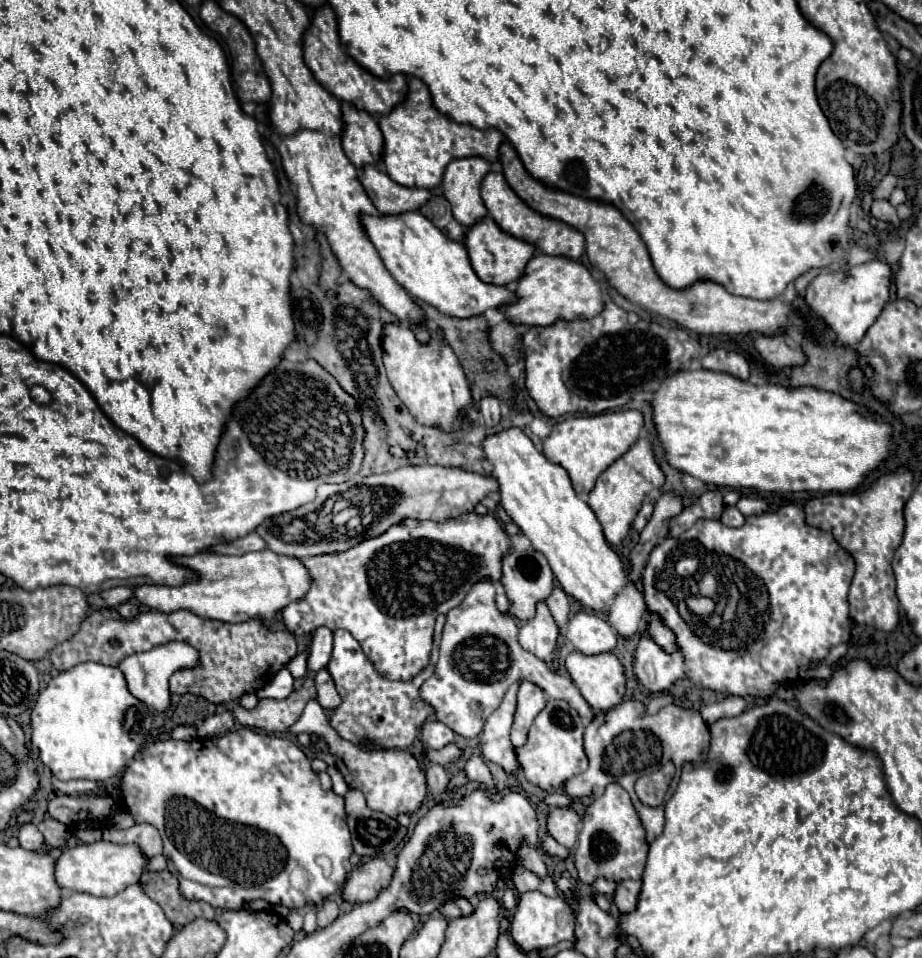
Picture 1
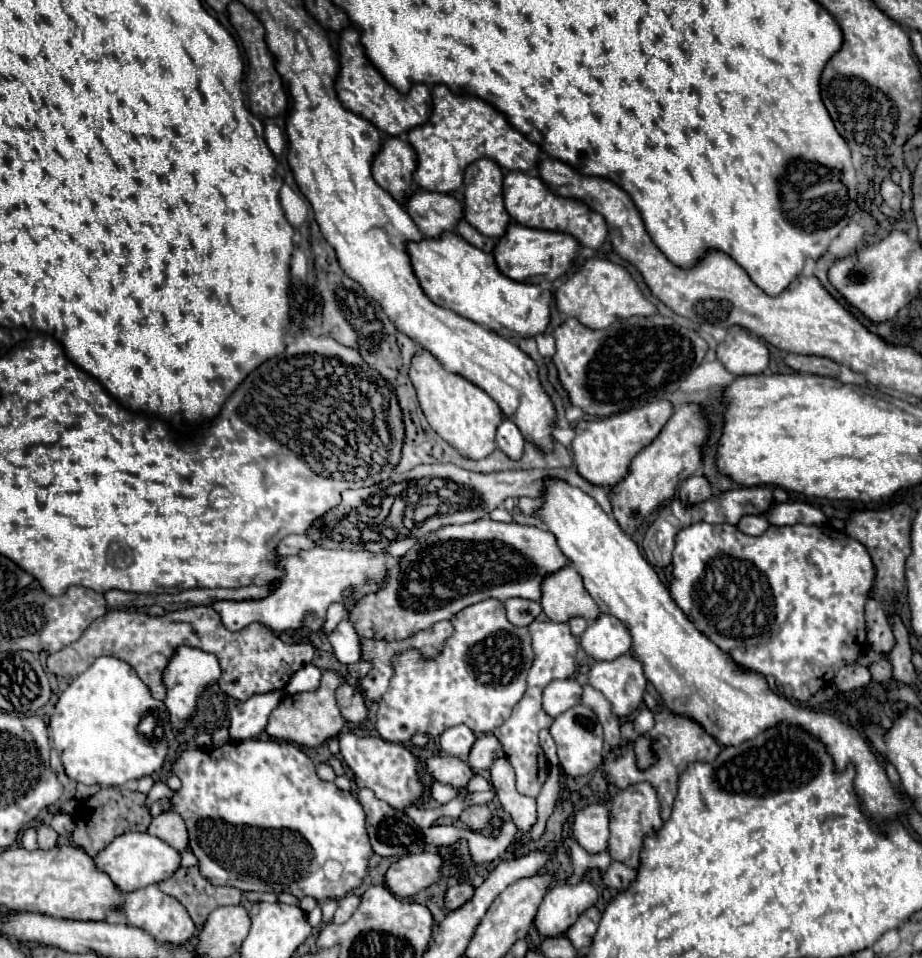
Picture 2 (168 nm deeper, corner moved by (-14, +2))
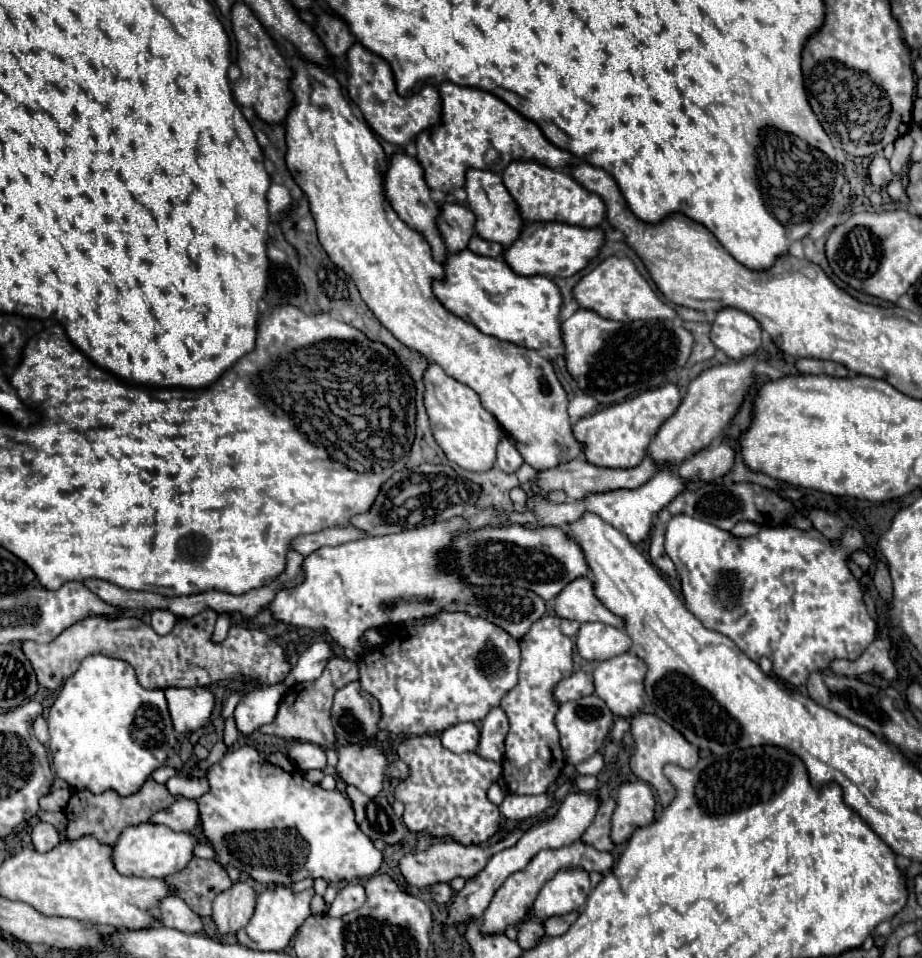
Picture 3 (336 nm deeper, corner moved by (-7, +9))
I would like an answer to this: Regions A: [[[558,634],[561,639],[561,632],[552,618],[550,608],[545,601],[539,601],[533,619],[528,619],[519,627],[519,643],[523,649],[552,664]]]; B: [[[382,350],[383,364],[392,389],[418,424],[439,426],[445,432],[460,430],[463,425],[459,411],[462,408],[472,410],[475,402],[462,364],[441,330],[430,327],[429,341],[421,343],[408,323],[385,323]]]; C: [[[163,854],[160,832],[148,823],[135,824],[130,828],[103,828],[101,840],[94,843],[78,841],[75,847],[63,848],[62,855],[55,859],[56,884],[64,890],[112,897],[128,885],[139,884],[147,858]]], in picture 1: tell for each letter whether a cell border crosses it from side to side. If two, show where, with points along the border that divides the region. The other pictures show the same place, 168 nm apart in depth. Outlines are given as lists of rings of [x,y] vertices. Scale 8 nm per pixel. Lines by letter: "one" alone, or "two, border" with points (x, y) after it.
A: one
B: one
C: two, border (102, 839), (119, 844), (133, 843), (146, 858)

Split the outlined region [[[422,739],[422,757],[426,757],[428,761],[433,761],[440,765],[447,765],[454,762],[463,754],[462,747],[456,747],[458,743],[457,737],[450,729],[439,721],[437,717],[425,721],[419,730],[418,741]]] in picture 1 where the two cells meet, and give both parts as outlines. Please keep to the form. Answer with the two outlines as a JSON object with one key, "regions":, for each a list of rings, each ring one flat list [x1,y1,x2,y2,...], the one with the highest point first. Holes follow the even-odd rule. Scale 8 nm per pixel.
{"regions":[[[437,717,425,721,419,730,418,741,422,746,432,747,434,749,441,749,445,745,456,743,457,737,450,729,439,721]],[[458,743,448,744,441,749,434,749,432,747,424,746,422,749,422,757,426,757,428,761,433,761,440,765,447,765,450,762,454,762,461,757,463,754,462,747,456,747]]]}

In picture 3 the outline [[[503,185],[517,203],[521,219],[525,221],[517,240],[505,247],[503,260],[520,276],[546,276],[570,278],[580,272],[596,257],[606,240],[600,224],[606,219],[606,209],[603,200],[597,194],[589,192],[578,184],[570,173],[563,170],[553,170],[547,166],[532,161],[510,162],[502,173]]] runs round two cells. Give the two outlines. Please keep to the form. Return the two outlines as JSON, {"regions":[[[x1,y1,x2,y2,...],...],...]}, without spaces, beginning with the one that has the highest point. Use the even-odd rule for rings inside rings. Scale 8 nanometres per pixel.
{"regions":[[[516,161,510,162,503,170,502,180,525,223,561,222,582,228,598,228,606,219,601,197,583,188,567,171,553,170,532,161]],[[561,222,525,223,517,240,505,247,503,260,520,276,570,278,596,257,605,242,604,232,598,228,582,228]]]}

